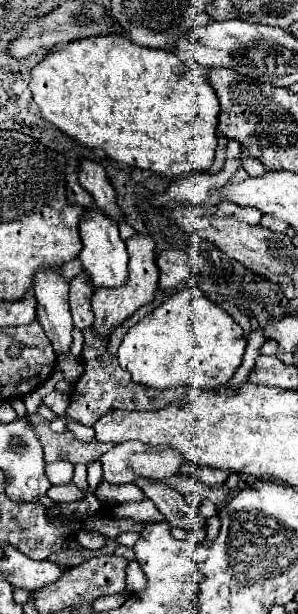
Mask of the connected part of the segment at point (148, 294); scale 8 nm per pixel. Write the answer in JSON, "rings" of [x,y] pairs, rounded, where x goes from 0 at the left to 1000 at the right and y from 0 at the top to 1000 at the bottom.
{"rings":[[[450,383],[423,393],[430,415],[436,415],[436,454],[430,464],[409,464],[403,471],[322,471],[309,480],[309,507],[315,507],[315,526],[309,536],[322,549],[362,552],[369,542],[409,529],[423,520],[436,520],[470,500],[510,493],[517,477],[530,474],[530,435],[517,419],[517,393],[497,383]]]}

